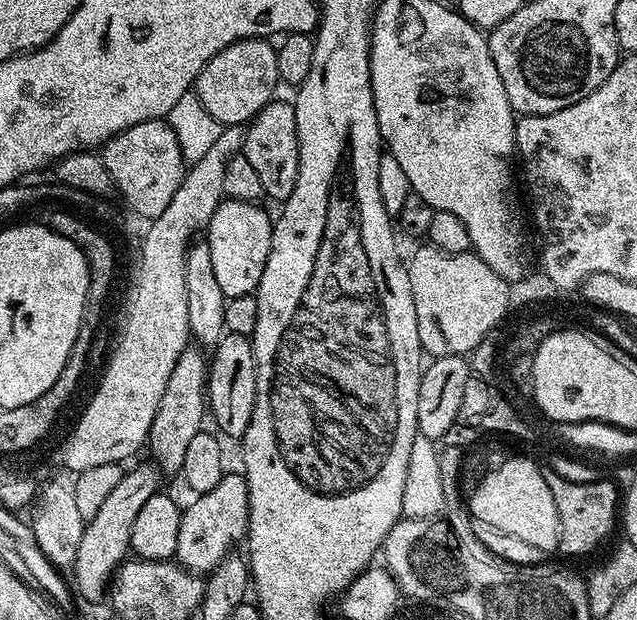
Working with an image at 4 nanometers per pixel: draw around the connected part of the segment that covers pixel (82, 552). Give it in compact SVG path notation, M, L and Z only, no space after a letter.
M151 464L128 469L121 484L117 484L117 488L113 488L113 492L105 499L97 516L93 516L93 520L84 525L73 567L75 573L73 586L78 597L80 594L87 602L99 602L102 598L104 601L119 567L123 565L131 549L133 524L137 520L137 512L141 512L149 496L160 493L158 477L160 478L160 475L156 467Z

